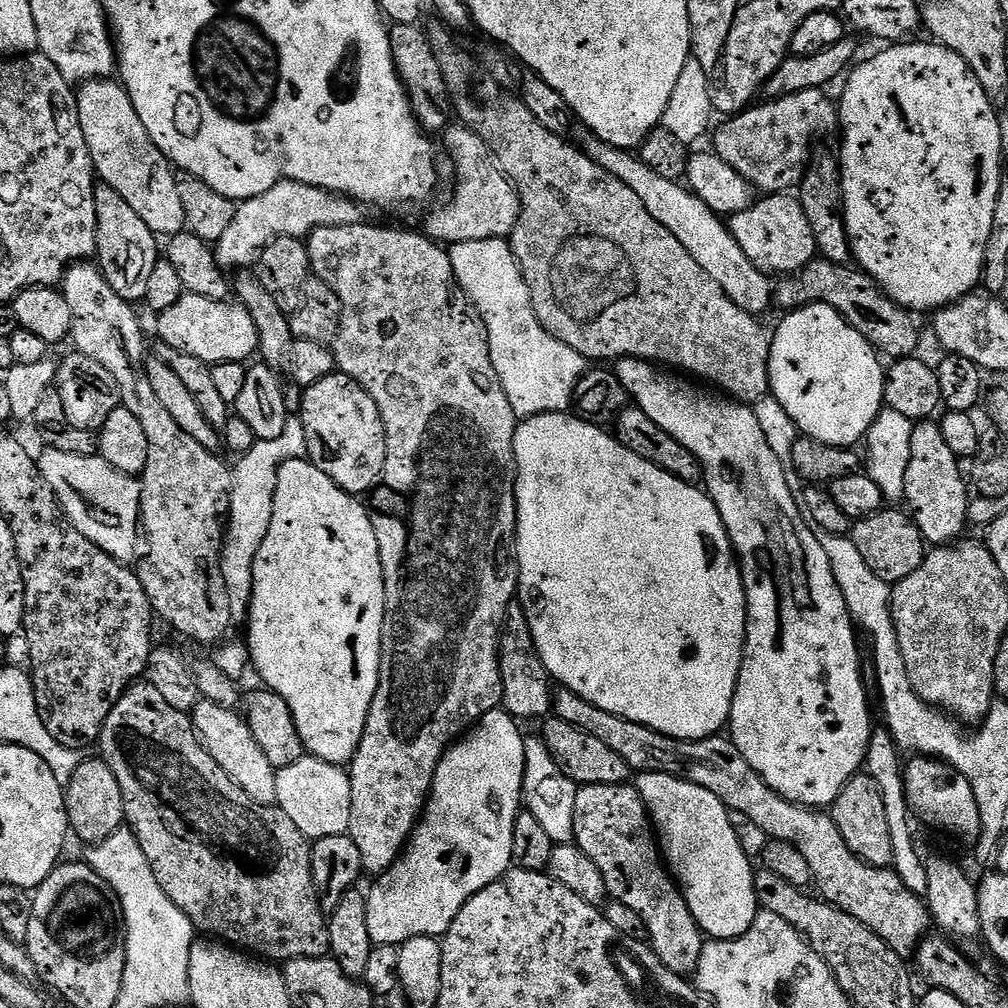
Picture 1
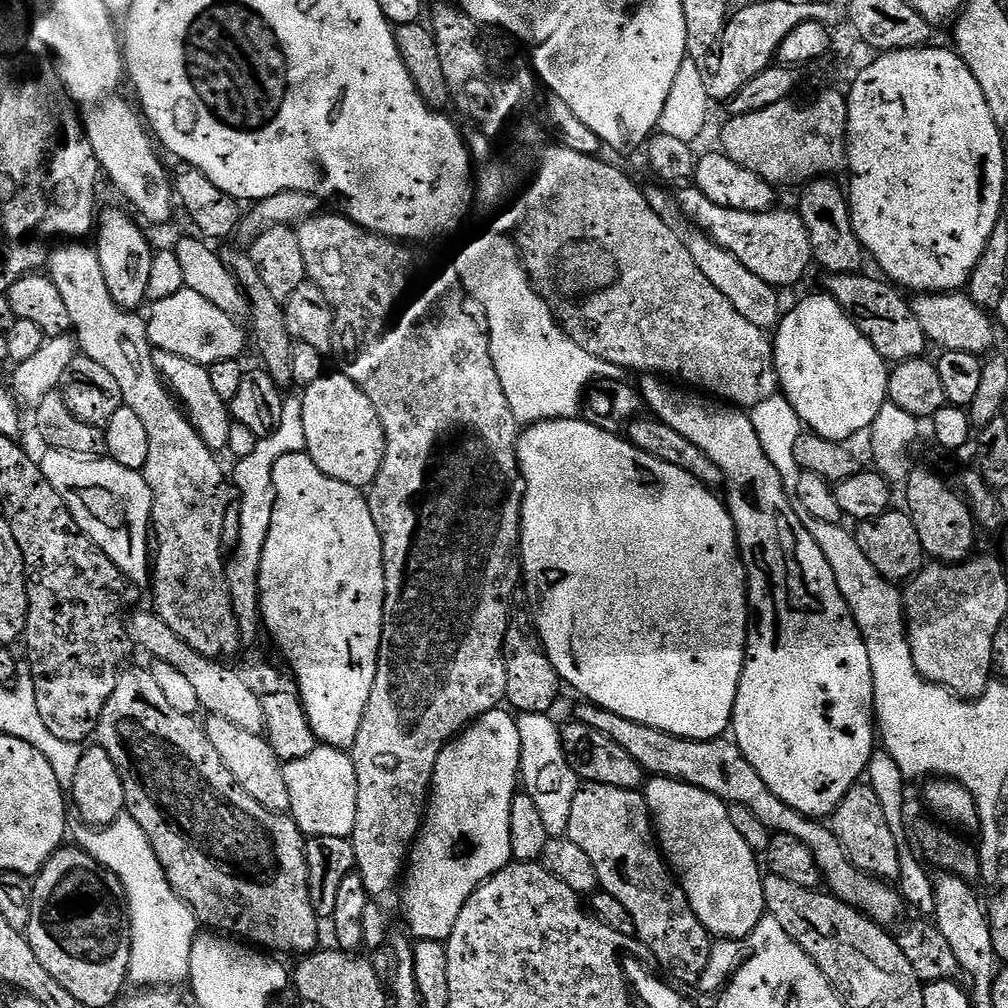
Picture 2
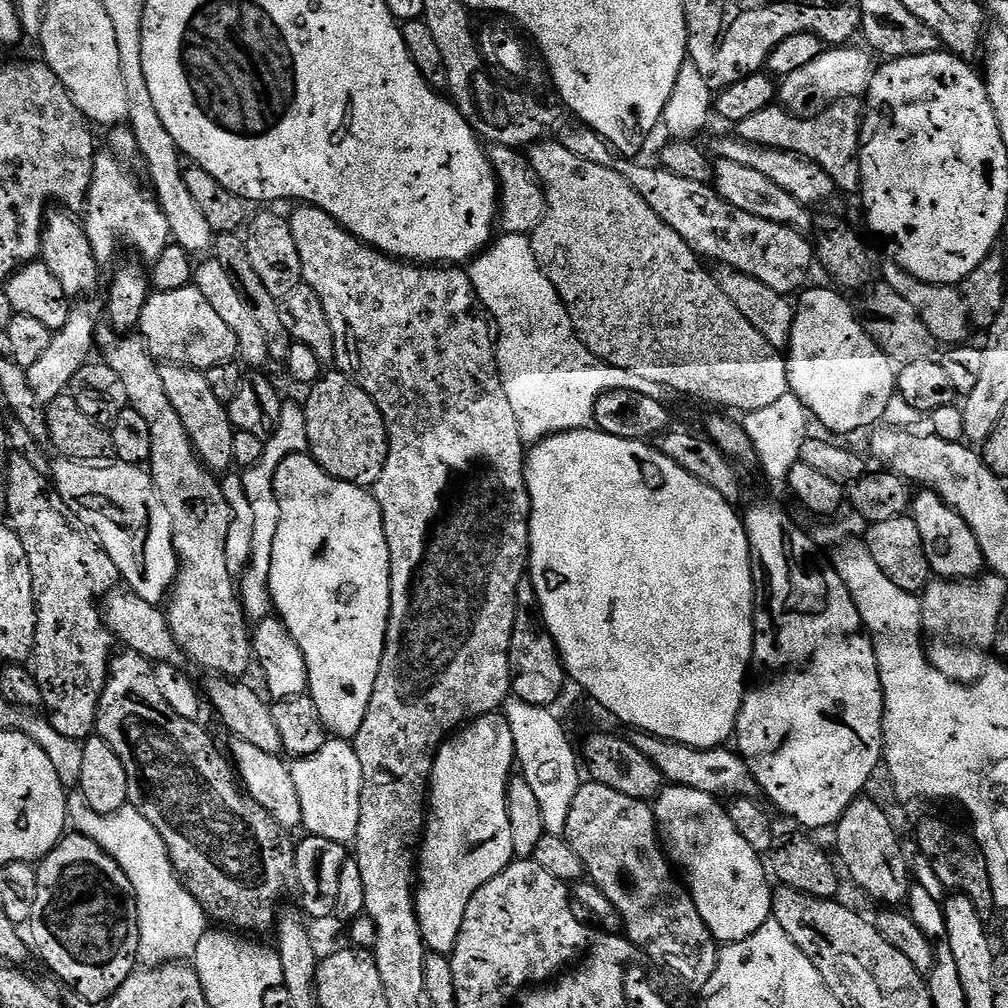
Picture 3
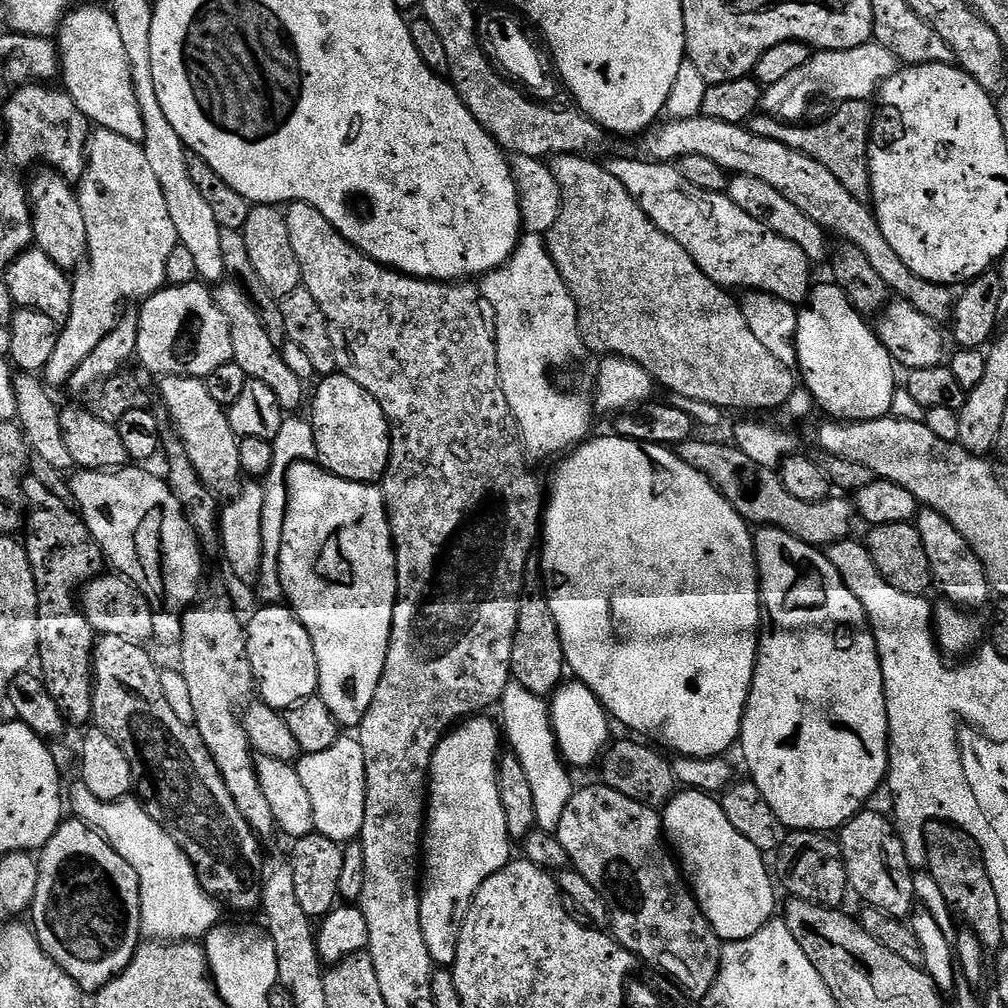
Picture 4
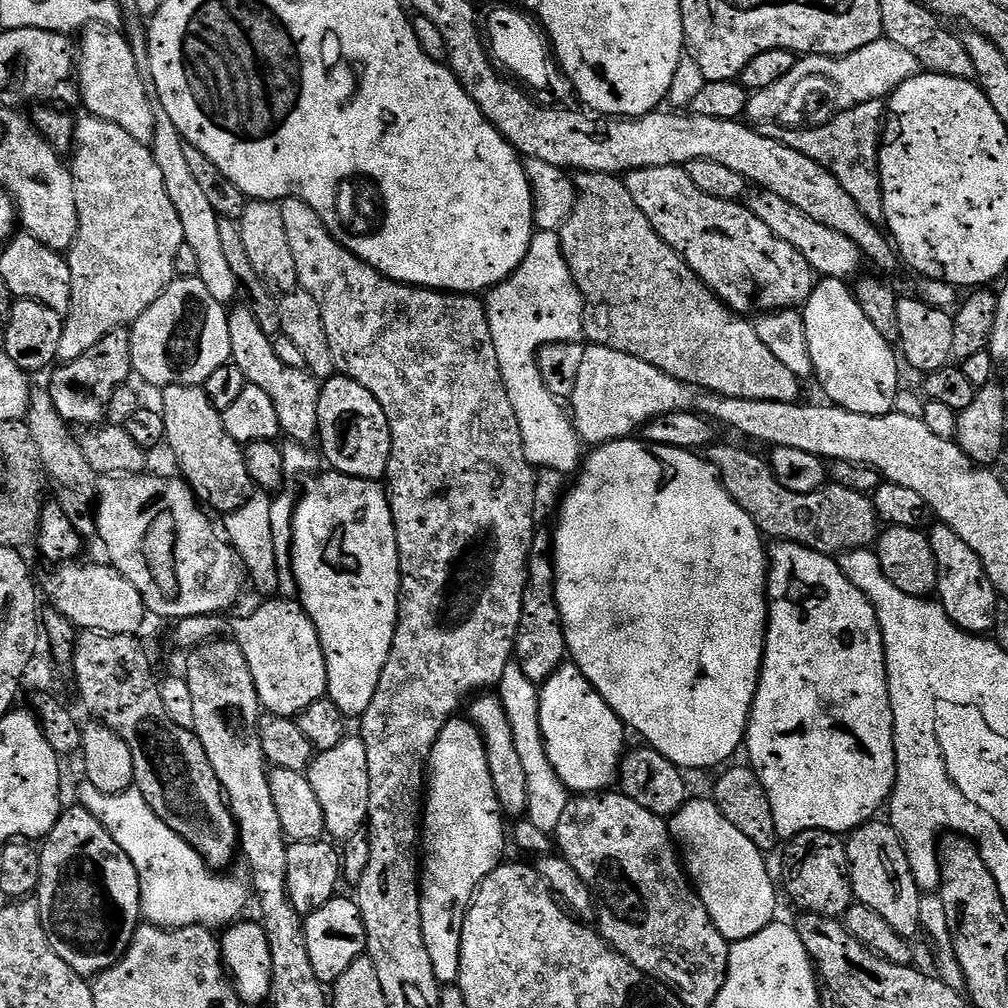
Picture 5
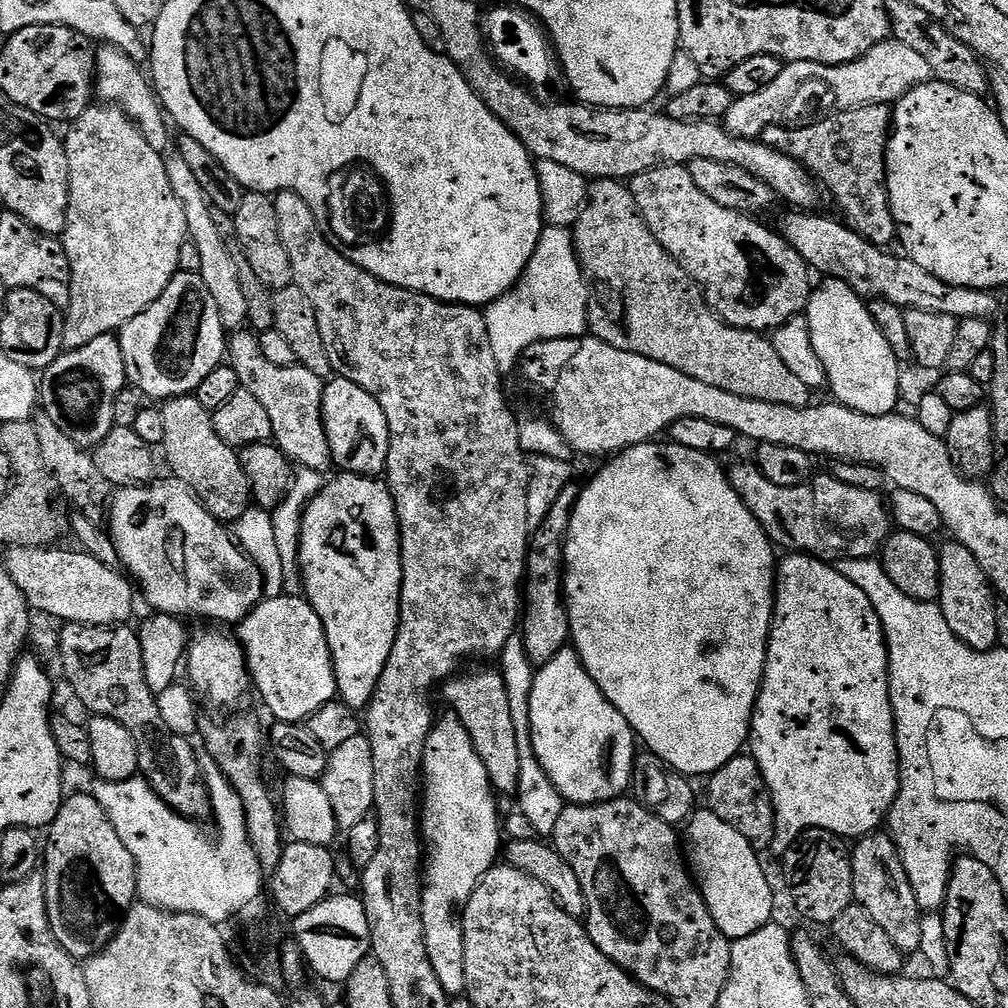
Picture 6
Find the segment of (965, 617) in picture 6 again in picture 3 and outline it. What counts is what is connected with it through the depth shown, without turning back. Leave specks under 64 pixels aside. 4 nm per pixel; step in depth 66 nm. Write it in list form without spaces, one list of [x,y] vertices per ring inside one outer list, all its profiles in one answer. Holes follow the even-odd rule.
[[[920,490],[913,495],[910,515],[914,526],[918,526],[918,535],[922,537],[922,546],[926,546],[926,562],[930,562],[933,573],[942,580],[970,580],[979,577],[985,571],[984,555],[974,538],[974,530],[966,526],[962,514],[958,514],[938,494]]]

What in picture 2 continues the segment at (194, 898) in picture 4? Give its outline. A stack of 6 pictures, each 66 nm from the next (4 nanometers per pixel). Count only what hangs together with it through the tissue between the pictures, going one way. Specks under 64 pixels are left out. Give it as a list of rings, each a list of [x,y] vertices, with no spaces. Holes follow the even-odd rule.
[[[72,814],[66,832],[75,847],[90,854],[122,882],[128,900],[128,921],[132,924],[129,981],[141,984],[139,987],[144,990],[184,984],[189,979],[191,944],[198,933],[198,921],[190,906],[174,894],[146,830],[127,814],[104,828],[94,828]]]

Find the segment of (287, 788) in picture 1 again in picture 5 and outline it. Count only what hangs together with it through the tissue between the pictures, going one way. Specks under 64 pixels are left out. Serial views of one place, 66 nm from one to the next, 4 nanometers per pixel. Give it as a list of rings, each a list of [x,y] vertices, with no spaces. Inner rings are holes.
[[[349,735],[338,746],[334,746],[334,750],[319,753],[313,759],[306,775],[310,786],[314,786],[314,794],[318,794],[318,802],[322,805],[324,815],[324,827],[333,841],[342,842],[365,827],[370,806],[370,770],[366,762],[366,746],[359,735]]]

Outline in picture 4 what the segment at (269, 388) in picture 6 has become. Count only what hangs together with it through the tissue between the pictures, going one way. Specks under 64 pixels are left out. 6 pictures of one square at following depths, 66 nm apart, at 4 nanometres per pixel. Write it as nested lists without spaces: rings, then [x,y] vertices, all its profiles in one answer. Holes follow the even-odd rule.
[[[235,282],[217,283],[214,288],[214,295],[216,297],[216,305],[222,310],[226,322],[230,326],[230,346],[232,347],[231,363],[242,366],[242,370],[246,370],[248,379],[266,382],[266,386],[270,386],[270,390],[274,390],[274,398],[278,398],[280,407],[284,409],[285,413],[295,413],[297,410],[300,410],[300,407],[302,407],[303,404],[305,407],[305,381],[300,380],[298,374],[293,374],[290,371],[290,366],[286,366],[286,362],[284,361],[283,351],[281,351],[277,344],[270,342],[270,334],[266,334],[264,319],[261,318],[260,311],[257,310],[250,297],[246,295]]]

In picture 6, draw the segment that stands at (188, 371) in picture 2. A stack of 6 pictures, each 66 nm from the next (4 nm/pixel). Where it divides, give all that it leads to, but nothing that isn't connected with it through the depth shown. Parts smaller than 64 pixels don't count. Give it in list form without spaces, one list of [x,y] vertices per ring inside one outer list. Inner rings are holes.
[[[195,394],[175,396],[172,400],[163,401],[160,413],[162,423],[166,426],[162,451],[168,459],[168,468],[172,471],[169,473],[186,486],[190,486],[190,490],[215,520],[235,522],[242,518],[242,514],[246,514],[248,508],[253,507],[252,491],[248,485],[246,470],[242,470],[239,451],[222,442],[222,438],[218,438],[218,430],[214,430],[212,413],[206,410],[206,406],[202,406],[202,402],[198,402]]]

